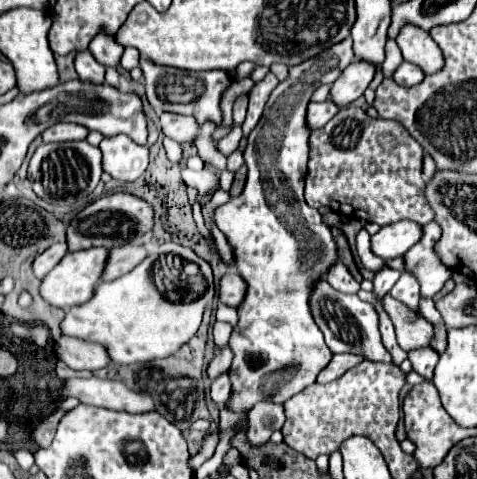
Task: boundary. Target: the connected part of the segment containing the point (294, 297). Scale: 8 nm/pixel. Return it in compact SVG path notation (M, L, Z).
M347 37L339 45L327 49L325 53L311 57L301 65L289 69L289 79L279 83L277 89L271 93L265 105L263 119L247 139L243 157L245 165L249 167L249 175L243 193L215 209L215 223L219 231L227 237L233 249L235 267L239 269L241 277L247 283L245 299L237 307L239 321L233 327L229 339L229 347L233 351L233 363L229 369L233 393L229 405L235 411L249 411L259 401L285 403L295 393L313 385L319 371L327 365L329 357L333 357L307 305L309 281L313 281L313 277L321 277L329 269L329 265L337 261L337 251L335 251L335 241L331 237L331 229L323 223L321 213L311 209L303 199L303 181L307 171L307 139L309 139L309 131L305 129L305 109L311 97L311 89L323 83L331 85L351 61L353 61L353 51L351 51L351 39Z

